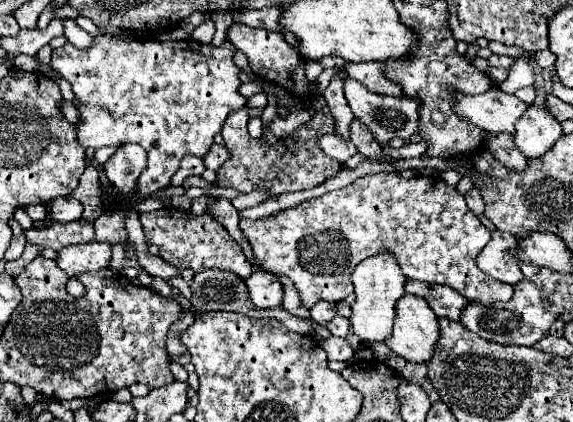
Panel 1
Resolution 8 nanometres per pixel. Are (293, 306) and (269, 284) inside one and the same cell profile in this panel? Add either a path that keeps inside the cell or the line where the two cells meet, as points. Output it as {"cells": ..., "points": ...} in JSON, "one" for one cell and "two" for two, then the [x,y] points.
{"cells":"two","points":[[278,275],[278,278],[280,279],[282,286],[284,287],[284,299],[282,302],[282,306]]}

